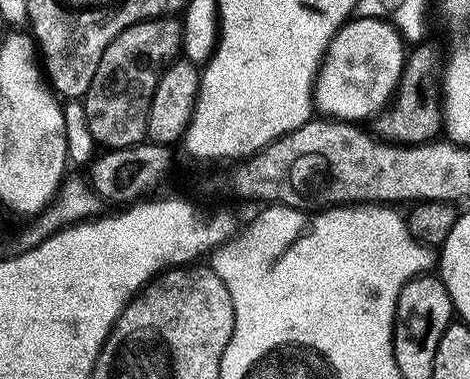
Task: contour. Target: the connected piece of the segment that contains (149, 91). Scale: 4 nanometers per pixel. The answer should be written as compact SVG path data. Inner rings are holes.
M176 18L148 20L129 29L110 43L102 55L93 85L84 98L85 120L93 145L109 152L136 148L149 139L148 123L154 94L165 72L181 59L183 23Z

